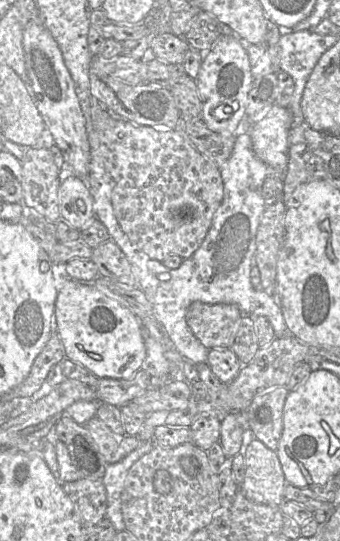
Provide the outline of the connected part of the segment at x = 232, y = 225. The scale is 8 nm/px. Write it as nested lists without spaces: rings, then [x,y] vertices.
[[[249,133],[236,136],[230,157],[219,167],[224,195],[213,215],[207,234],[195,252],[183,259],[180,266],[175,269],[167,268],[161,261],[150,258],[121,229],[114,215],[110,191],[103,186],[106,182],[103,182],[102,166],[100,155],[95,149],[90,149],[89,171],[85,181],[93,198],[94,216],[103,223],[110,239],[125,254],[137,279],[137,286],[144,292],[156,319],[183,359],[195,365],[207,363],[209,349],[194,336],[186,321],[187,310],[195,301],[207,304],[234,304],[243,316],[266,317],[276,337],[289,334],[276,297],[262,289],[256,290],[250,281],[252,258],[256,249],[256,233],[267,205],[262,194],[262,185],[269,175],[276,179],[284,179],[285,171],[270,167],[256,156]]]

